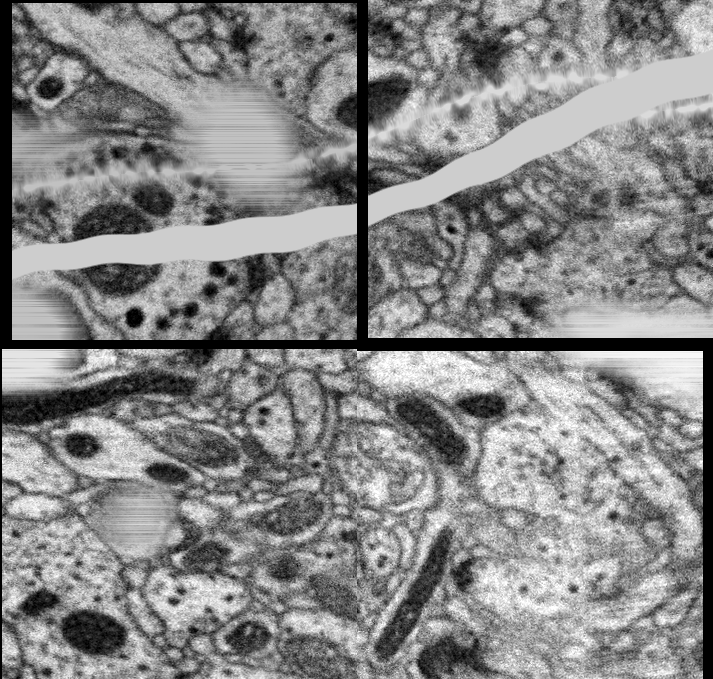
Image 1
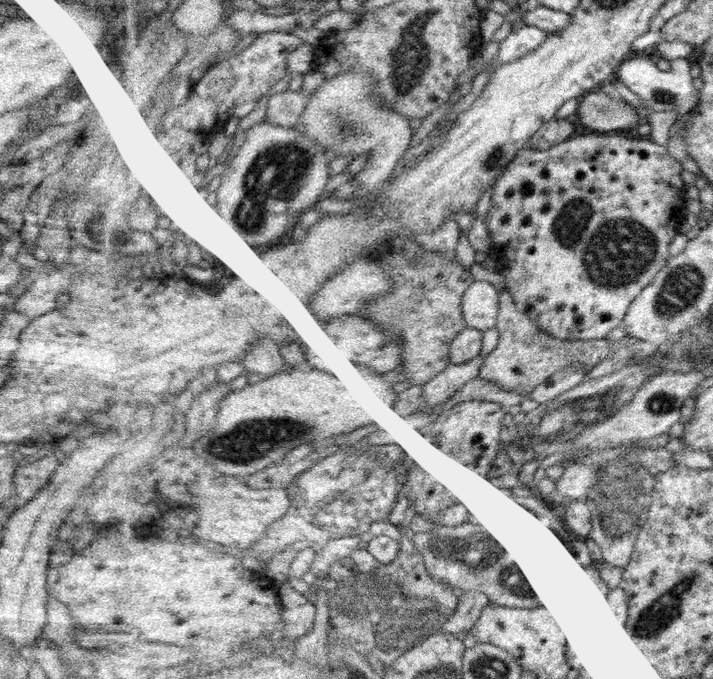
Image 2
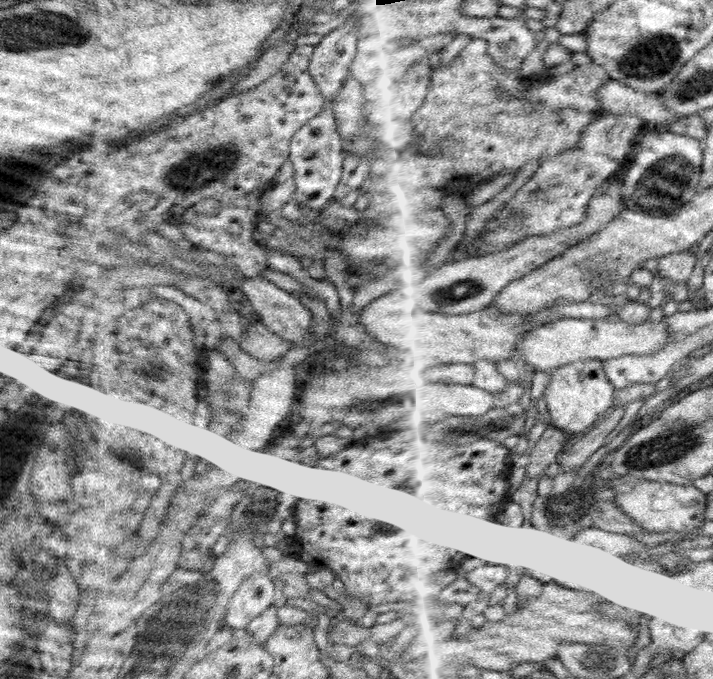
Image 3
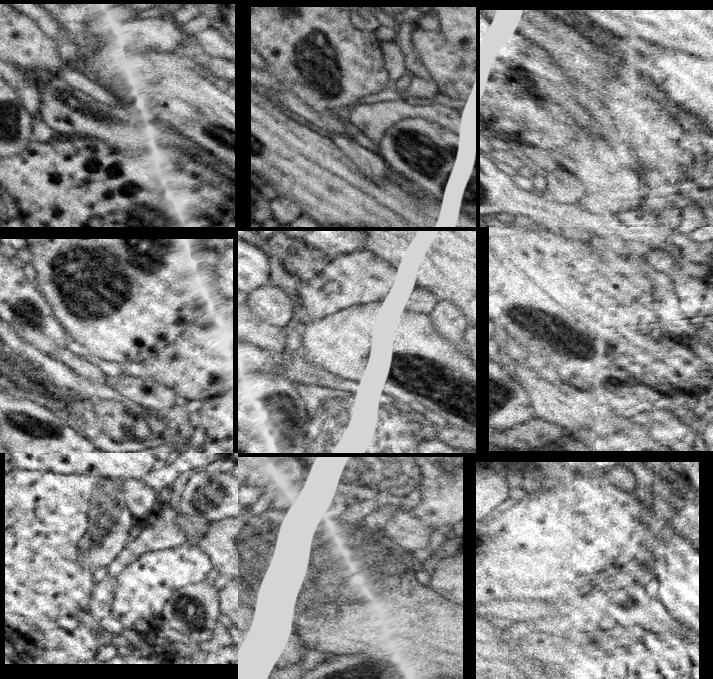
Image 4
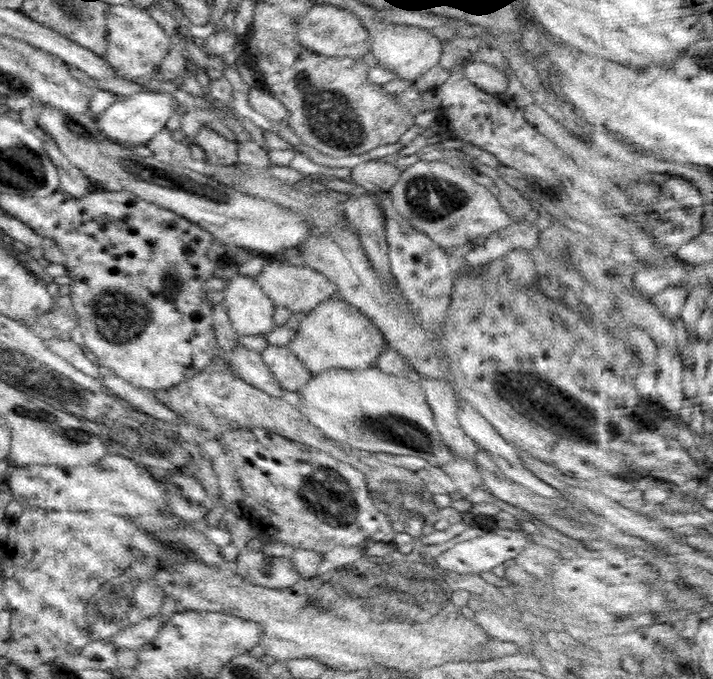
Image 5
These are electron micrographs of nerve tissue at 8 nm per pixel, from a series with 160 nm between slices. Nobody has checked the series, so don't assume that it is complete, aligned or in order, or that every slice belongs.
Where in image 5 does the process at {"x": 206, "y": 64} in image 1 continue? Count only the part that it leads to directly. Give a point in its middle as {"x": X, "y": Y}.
{"x": 138, "y": 118}

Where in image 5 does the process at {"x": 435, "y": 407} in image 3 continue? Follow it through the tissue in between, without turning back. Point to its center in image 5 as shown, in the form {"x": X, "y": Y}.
{"x": 374, "y": 413}

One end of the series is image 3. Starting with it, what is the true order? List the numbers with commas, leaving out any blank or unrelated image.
3, 5, 4, 2, 1

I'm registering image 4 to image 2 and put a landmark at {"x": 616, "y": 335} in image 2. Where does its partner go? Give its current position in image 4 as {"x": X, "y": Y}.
{"x": 96, "y": 357}

